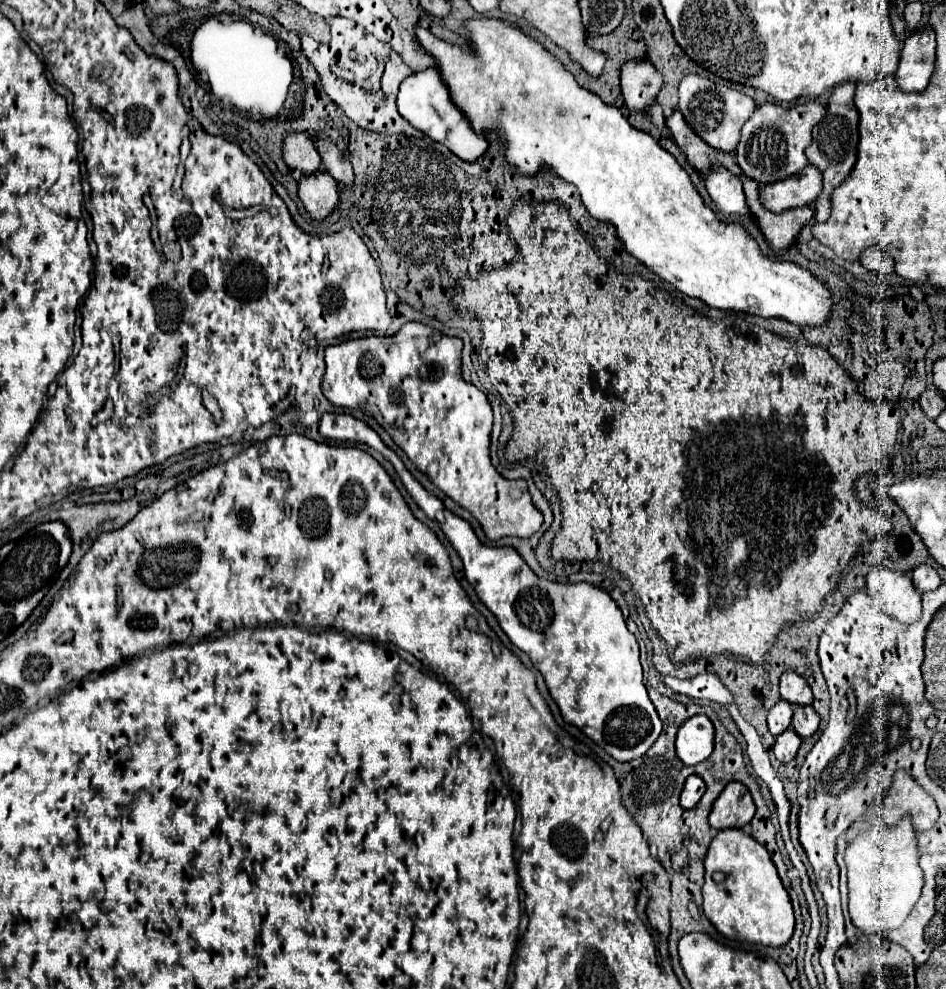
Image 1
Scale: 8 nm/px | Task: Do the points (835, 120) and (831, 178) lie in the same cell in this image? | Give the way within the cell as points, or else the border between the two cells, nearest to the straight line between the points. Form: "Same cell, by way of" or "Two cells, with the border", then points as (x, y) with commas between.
Same cell, by way of (830, 149)

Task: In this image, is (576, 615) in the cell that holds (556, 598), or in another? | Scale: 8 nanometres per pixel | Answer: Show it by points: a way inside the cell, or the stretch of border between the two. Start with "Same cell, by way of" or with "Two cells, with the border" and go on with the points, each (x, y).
Same cell, by way of (563, 610)

